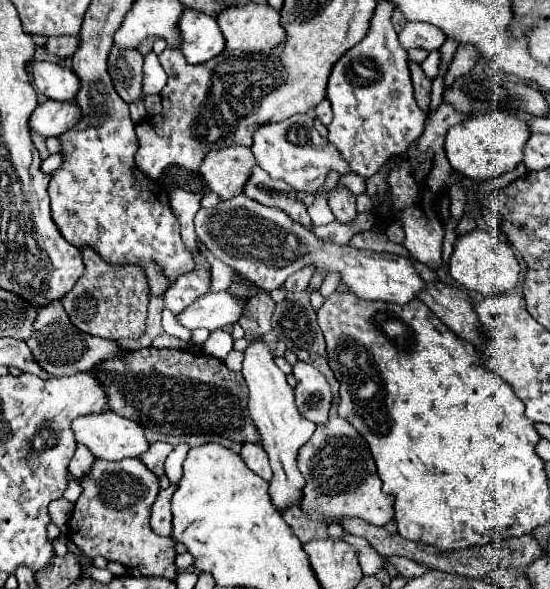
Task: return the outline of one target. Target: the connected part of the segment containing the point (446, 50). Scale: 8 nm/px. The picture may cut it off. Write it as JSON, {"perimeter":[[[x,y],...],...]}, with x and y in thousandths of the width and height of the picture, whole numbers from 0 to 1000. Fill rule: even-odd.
{"perimeter":[[[813,66],[813,70],[802,76],[802,83],[798,83],[798,90],[802,90],[802,117],[798,117],[802,127],[813,124],[813,114],[816,114],[816,107],[824,104],[827,87],[831,87],[831,73],[827,73],[824,66]]]}

